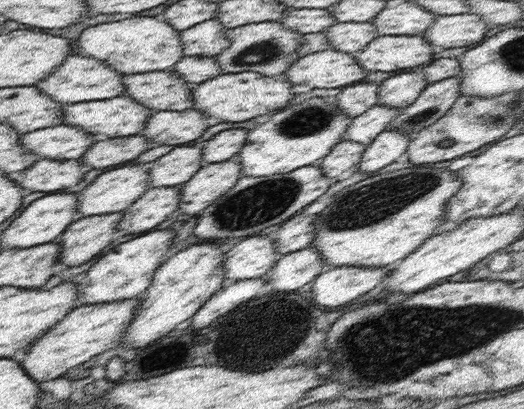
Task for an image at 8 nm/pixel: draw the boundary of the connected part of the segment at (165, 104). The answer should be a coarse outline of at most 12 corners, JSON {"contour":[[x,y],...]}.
{"contour":[[175,69],[125,75],[126,94],[151,113],[195,106]]}

